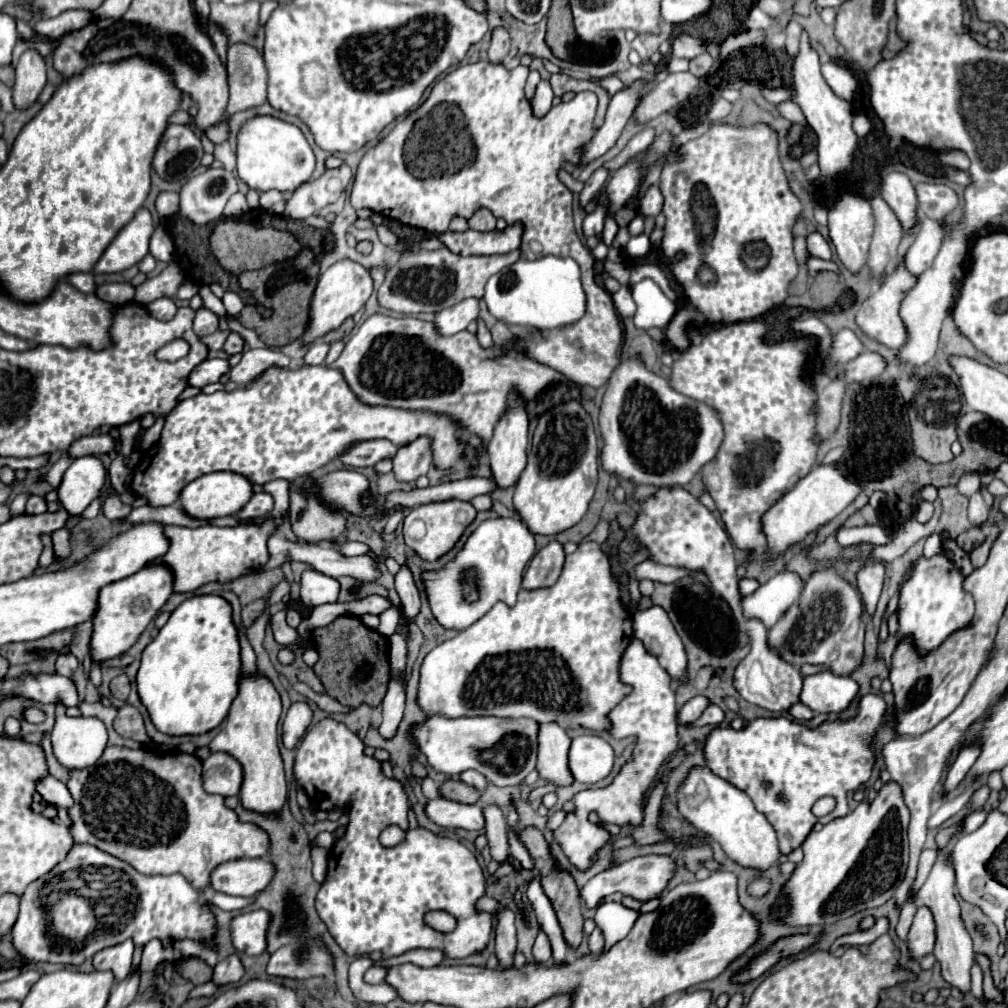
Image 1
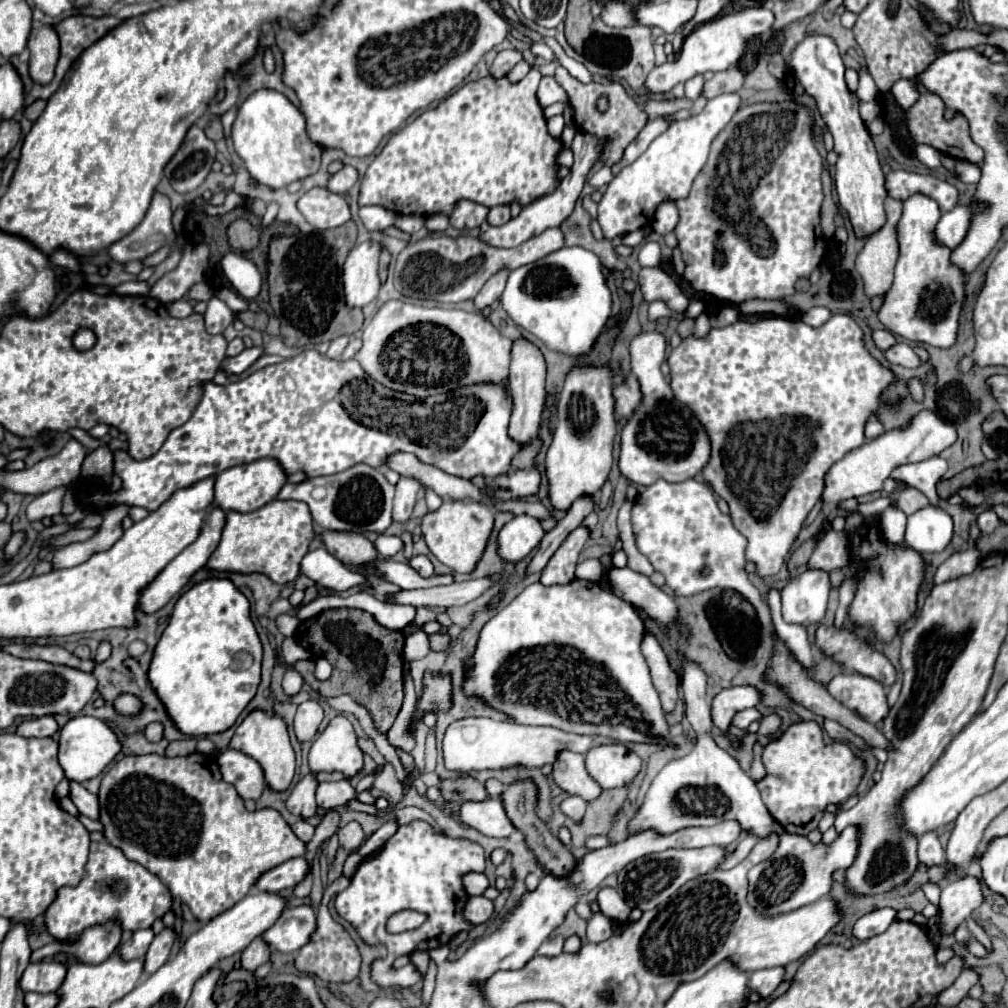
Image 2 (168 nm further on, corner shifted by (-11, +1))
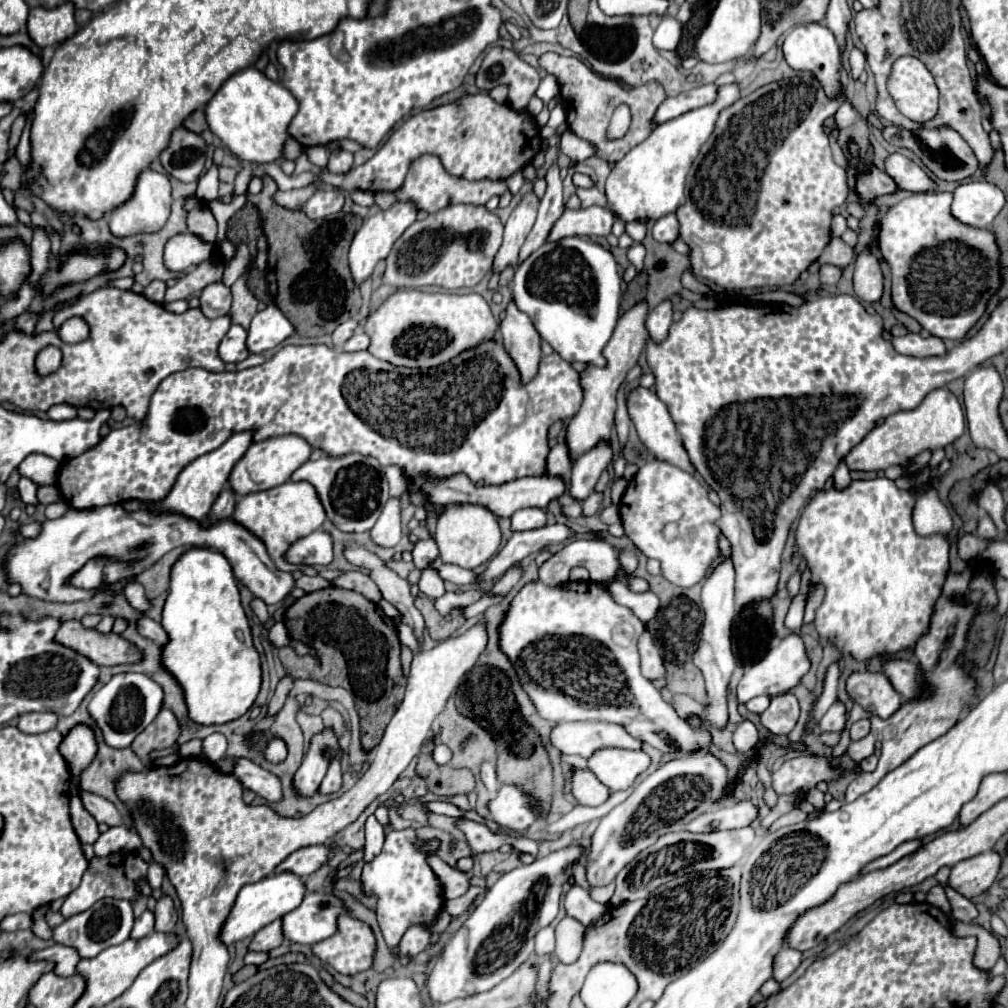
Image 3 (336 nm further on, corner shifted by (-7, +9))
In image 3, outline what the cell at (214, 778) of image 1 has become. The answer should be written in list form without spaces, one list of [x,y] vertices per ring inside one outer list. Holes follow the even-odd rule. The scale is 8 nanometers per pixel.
[[[237,759],[235,777],[243,783],[245,789],[255,791],[259,797],[267,799],[269,803],[277,803],[277,801],[283,799],[279,777],[269,773],[269,771],[265,771],[263,767],[255,765],[249,759]]]

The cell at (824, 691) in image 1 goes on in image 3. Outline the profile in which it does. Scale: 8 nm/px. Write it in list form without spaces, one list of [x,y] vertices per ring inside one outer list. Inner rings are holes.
[[[853,673],[847,691],[855,703],[881,719],[891,717],[901,707],[901,695],[883,673]]]

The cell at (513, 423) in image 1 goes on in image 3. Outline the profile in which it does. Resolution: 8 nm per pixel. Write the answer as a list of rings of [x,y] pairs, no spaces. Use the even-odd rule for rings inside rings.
[[[513,299],[507,305],[507,317],[501,321],[501,339],[507,353],[519,367],[521,381],[531,381],[541,361],[541,337],[531,319],[515,307]]]

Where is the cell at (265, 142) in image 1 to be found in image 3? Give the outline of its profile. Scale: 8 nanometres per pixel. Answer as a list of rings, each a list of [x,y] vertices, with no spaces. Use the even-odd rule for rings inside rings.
[[[247,67],[231,75],[205,107],[209,131],[241,161],[265,165],[281,159],[281,149],[287,139],[287,127],[295,117],[297,99],[277,81],[265,77],[263,71]]]

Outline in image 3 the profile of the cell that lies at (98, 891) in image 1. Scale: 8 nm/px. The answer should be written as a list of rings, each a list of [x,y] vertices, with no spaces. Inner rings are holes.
[[[111,853],[103,859],[95,857],[89,863],[89,869],[83,875],[81,885],[65,899],[61,913],[63,917],[73,917],[81,911],[87,911],[95,901],[105,899],[105,897],[117,897],[117,899],[135,899],[137,891],[135,891],[135,881],[147,875],[147,863],[137,855],[137,853]]]

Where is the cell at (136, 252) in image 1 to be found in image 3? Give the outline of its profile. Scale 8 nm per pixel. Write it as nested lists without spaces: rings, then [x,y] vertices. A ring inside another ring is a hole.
[[[143,169],[137,177],[135,191],[133,191],[131,199],[111,211],[109,225],[111,225],[111,231],[119,237],[135,235],[135,233],[141,233],[141,231],[151,233],[151,231],[157,231],[165,225],[165,221],[169,217],[169,211],[171,211],[171,183],[169,183],[169,177],[163,175],[163,173],[157,173],[153,169]]]

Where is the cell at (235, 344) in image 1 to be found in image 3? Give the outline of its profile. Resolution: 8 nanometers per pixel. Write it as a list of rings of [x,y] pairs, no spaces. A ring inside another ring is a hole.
[[[231,325],[231,329],[227,331],[227,335],[219,345],[219,357],[225,363],[239,363],[247,359],[249,351],[245,345],[245,339],[247,339],[247,331],[241,325]]]

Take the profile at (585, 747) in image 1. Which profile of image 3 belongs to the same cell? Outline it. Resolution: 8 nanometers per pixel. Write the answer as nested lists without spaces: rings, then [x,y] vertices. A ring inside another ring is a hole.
[[[601,749],[589,759],[589,771],[611,791],[625,791],[651,765],[645,751]]]

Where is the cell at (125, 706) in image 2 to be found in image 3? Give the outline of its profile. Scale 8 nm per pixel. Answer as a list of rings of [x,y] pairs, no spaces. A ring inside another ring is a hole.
[[[119,673],[93,695],[87,711],[101,731],[105,743],[113,749],[125,749],[159,715],[161,705],[163,689],[153,679],[143,673]]]

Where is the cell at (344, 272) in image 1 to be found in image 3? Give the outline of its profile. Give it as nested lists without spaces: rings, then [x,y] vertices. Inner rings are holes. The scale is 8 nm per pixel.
[[[395,201],[387,211],[377,211],[363,223],[363,227],[357,231],[357,235],[351,243],[351,249],[349,249],[349,265],[351,265],[351,273],[353,273],[353,279],[357,285],[361,285],[361,281],[371,277],[375,265],[389,255],[393,243],[417,219],[417,211],[419,209],[413,201]]]

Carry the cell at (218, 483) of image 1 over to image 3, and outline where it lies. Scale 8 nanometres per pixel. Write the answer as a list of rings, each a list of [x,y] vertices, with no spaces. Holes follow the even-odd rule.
[[[281,435],[281,437],[271,437],[265,441],[253,443],[245,453],[245,457],[235,465],[229,477],[229,483],[237,495],[249,495],[249,493],[277,487],[291,479],[293,471],[299,469],[311,457],[311,451],[313,451],[311,445],[299,435]]]

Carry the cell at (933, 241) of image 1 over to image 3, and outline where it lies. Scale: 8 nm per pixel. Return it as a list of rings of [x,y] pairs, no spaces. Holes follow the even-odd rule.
[[[969,181],[955,189],[953,215],[973,227],[989,227],[1005,205],[1003,191],[987,181]]]

